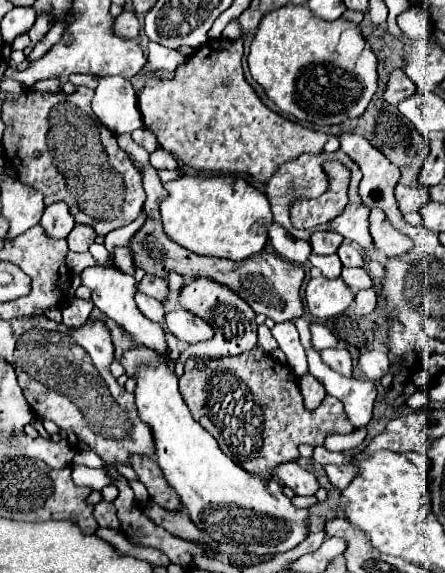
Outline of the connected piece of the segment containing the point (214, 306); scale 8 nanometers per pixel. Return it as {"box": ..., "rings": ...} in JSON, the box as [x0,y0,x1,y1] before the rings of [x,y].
{"box":[177,277,257,365],"rings":[[[197,277],[187,281],[179,295],[177,295],[177,303],[187,309],[189,313],[195,313],[197,317],[201,317],[203,321],[207,321],[211,325],[211,329],[215,331],[211,341],[205,343],[186,344],[182,341],[178,342],[181,351],[179,363],[185,365],[186,360],[190,356],[201,355],[201,357],[231,357],[231,355],[241,355],[245,351],[251,351],[257,345],[257,323],[255,323],[255,311],[247,305],[245,299],[241,299],[235,291],[231,291],[229,287],[225,287],[223,283],[215,283],[213,279],[207,277]]]}

